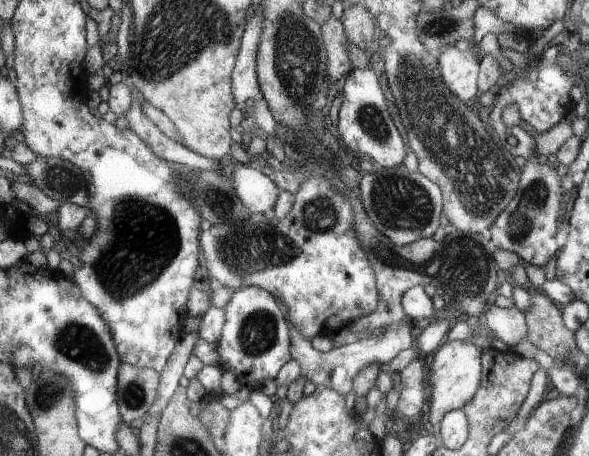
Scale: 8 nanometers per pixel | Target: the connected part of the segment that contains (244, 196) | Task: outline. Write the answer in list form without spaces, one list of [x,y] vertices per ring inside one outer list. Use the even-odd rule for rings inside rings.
[[[239,165],[228,177],[234,181],[237,197],[250,211],[260,214],[273,211],[279,189],[268,175],[253,167]]]

